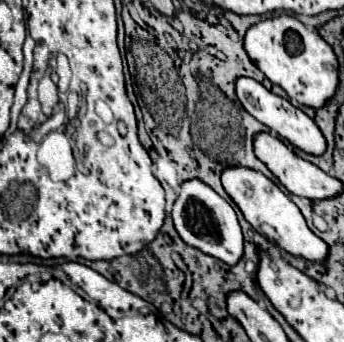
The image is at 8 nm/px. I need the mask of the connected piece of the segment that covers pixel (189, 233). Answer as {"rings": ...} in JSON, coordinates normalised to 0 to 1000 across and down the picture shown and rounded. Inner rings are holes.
{"rings":[[[578,520],[538,526],[526,538],[526,561],[503,596],[497,637],[515,684],[549,719],[578,725],[584,737],[625,749],[660,772],[683,772],[706,743],[706,684],[689,649],[689,626],[660,585],[648,585],[619,550],[608,550]]]}

